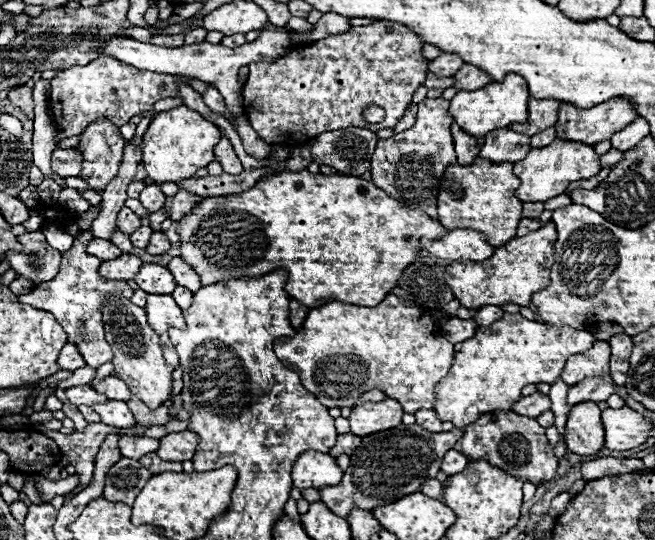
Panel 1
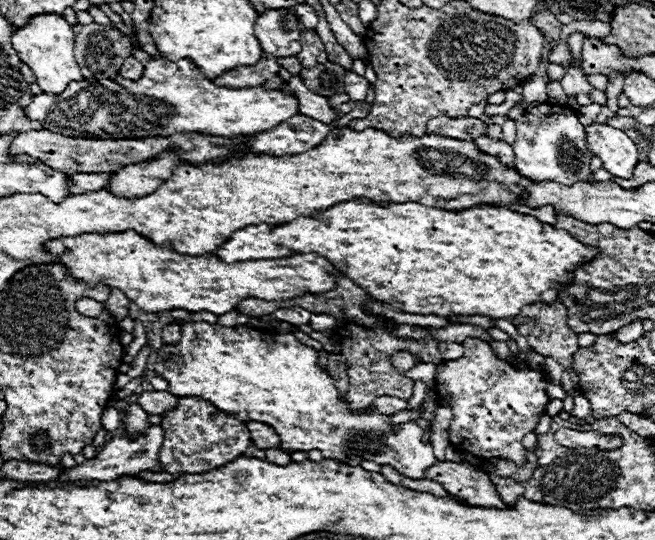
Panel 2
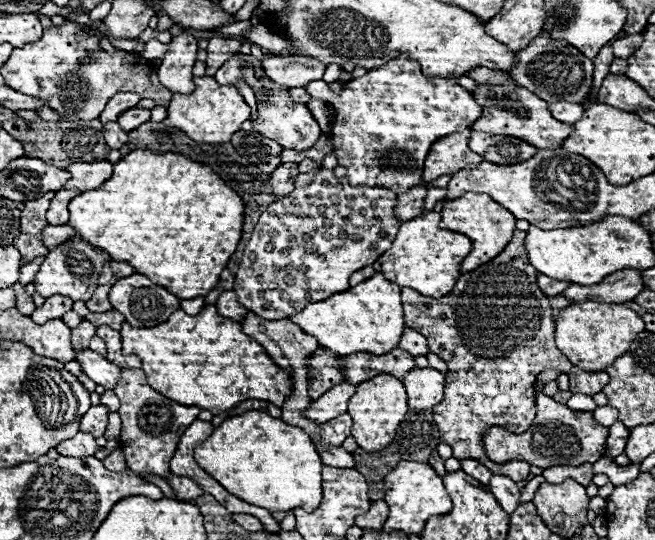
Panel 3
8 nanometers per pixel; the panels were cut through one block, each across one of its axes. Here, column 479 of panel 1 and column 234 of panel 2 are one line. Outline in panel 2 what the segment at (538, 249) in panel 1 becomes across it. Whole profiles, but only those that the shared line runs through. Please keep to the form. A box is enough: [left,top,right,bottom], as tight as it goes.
[44,230,340,316]

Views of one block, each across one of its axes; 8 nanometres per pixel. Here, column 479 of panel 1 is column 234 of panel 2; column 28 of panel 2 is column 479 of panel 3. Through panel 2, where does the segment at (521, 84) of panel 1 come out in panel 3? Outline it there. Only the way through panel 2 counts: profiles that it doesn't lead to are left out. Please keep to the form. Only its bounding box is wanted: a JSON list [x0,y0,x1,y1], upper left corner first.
[305,56,480,194]

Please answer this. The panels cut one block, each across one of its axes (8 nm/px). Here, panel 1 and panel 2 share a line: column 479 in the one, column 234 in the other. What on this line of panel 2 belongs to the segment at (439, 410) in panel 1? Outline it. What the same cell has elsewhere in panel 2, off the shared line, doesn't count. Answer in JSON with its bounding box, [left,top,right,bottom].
[154,322,436,478]

